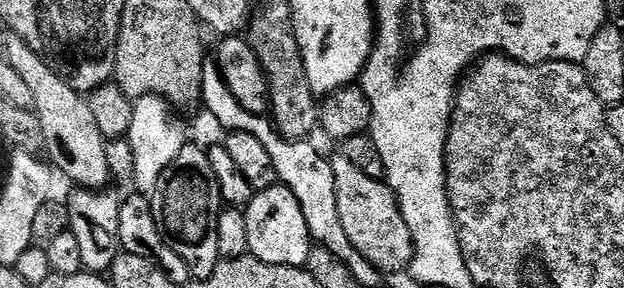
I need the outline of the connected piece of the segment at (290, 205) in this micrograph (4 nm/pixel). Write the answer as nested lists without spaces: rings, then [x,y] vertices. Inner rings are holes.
[[[277,185],[255,192],[243,212],[248,254],[258,261],[266,261],[266,265],[307,268],[314,246],[312,234],[306,225],[306,216],[302,214],[302,205],[298,205],[298,197],[294,197],[288,187]]]

